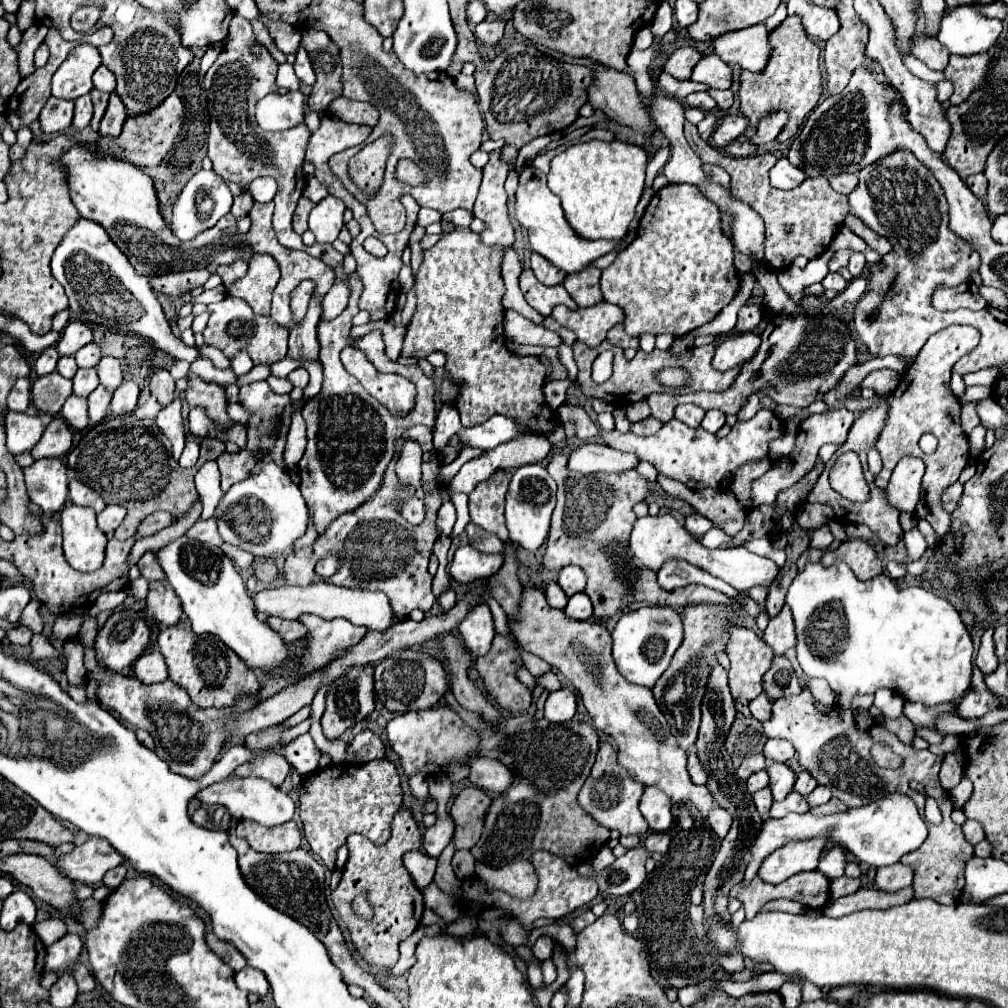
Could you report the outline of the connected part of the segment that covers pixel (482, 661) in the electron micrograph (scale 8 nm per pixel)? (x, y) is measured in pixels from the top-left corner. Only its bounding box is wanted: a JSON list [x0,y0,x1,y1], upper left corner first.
[479,634,531,712]

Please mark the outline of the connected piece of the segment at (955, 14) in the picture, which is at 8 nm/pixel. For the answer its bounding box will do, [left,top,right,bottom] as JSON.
[937,6,1001,56]

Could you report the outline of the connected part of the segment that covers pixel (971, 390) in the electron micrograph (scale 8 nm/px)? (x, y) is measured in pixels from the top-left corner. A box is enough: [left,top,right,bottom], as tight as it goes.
[961,386,989,402]

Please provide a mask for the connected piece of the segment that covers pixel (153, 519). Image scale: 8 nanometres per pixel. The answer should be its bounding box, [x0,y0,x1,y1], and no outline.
[137,512,173,538]

